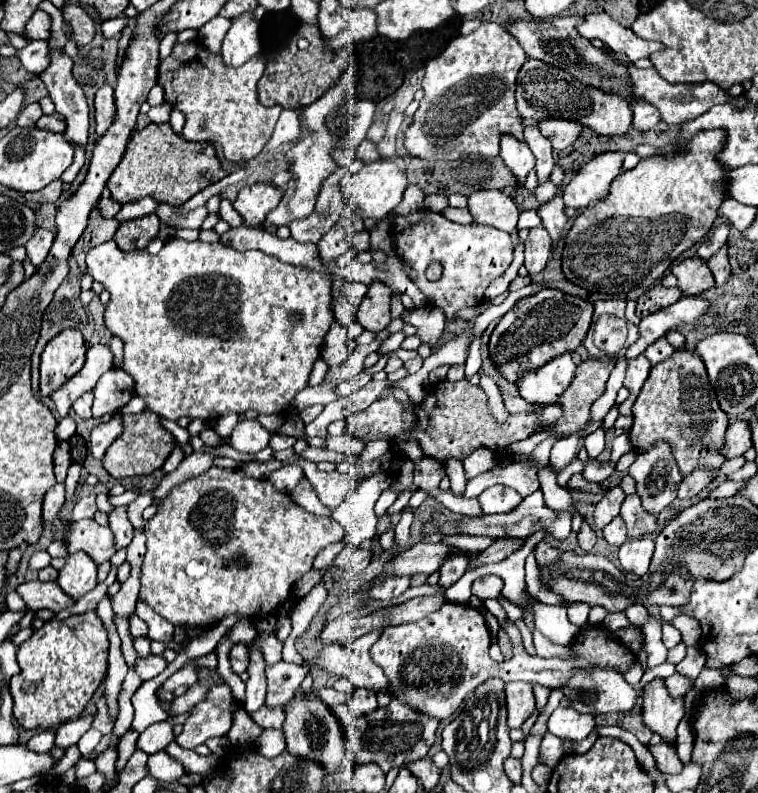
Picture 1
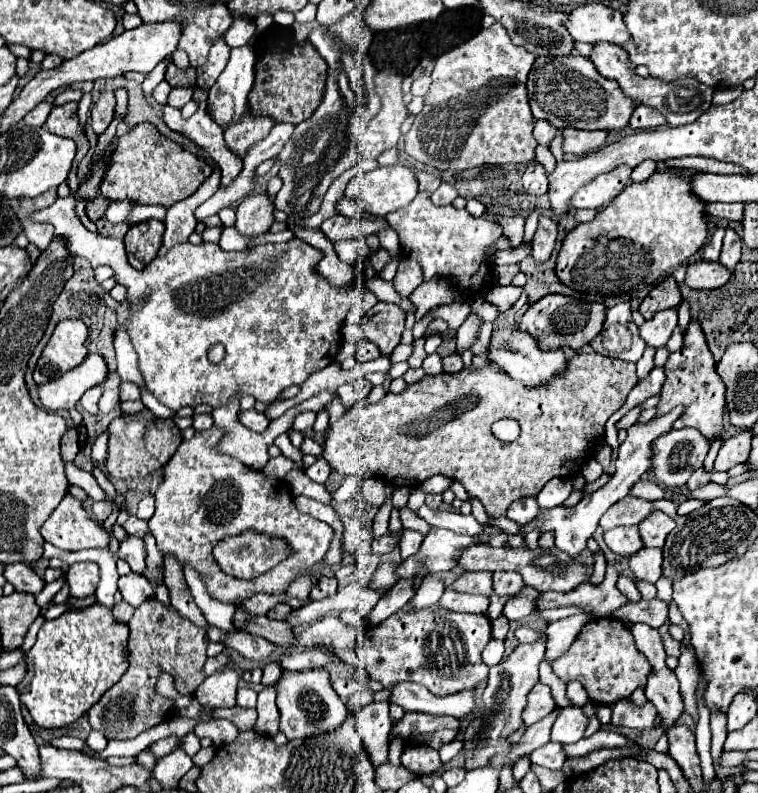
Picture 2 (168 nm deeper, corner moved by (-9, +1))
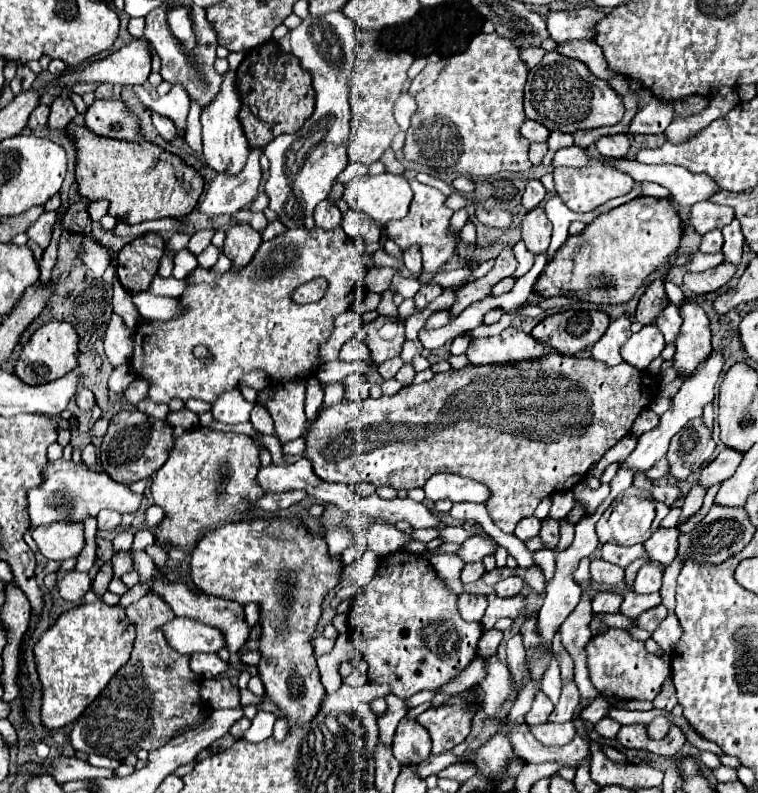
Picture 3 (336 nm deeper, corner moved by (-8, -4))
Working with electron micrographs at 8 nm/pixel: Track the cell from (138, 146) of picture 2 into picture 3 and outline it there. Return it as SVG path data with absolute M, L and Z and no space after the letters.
M70 122L66 136L76 148L76 184L86 200L108 200L108 214L126 224L158 218L184 218L190 214L204 190L202 176L178 156L142 140L120 142L92 134L86 126Z

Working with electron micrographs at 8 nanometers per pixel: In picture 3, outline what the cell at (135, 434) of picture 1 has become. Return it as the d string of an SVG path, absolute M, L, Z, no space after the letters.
M120 410L116 416L112 416L108 432L104 434L102 446L100 446L100 460L104 472L108 472L114 480L122 484L132 484L142 478L150 478L160 466L164 464L164 458L168 458L168 450L172 448L172 426L168 426L162 420L156 420L140 410Z

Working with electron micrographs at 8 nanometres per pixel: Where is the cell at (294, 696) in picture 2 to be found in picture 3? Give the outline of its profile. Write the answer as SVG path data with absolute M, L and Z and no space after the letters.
M248 518L224 524L220 528L208 530L204 538L196 544L196 550L190 554L192 562L192 580L208 596L226 598L238 602L240 606L256 602L260 606L262 636L260 636L260 662L258 676L266 688L266 696L278 704L278 708L286 714L290 726L296 722L308 722L312 714L320 708L320 698L324 698L324 688L320 684L320 676L316 670L316 656L312 648L312 634L322 614L322 602L328 590L332 590L340 582L340 574L344 570L342 558L332 558L328 554L328 546L324 536L308 532L300 518Z

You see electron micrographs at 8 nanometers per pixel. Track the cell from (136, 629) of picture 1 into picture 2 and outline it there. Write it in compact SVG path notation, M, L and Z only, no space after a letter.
M127 573L127 575L123 575L123 577L119 579L119 591L121 591L123 599L125 599L129 605L133 605L133 607L141 605L141 601L145 601L145 599L152 594L157 595L157 599L159 599L163 605L171 607L169 591L166 585L151 587L151 583L149 583L145 577L137 575L137 573Z

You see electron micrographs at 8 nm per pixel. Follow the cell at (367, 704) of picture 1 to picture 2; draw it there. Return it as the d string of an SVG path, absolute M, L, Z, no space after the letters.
M373 701L359 711L357 731L365 741L373 765L387 763L389 729L391 729L391 717L387 701Z

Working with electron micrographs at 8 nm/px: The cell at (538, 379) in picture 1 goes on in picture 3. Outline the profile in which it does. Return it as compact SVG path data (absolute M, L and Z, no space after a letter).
M506 328L498 336L474 338L466 350L470 364L504 364L528 358L538 358L548 350L542 348L530 334L516 328Z

